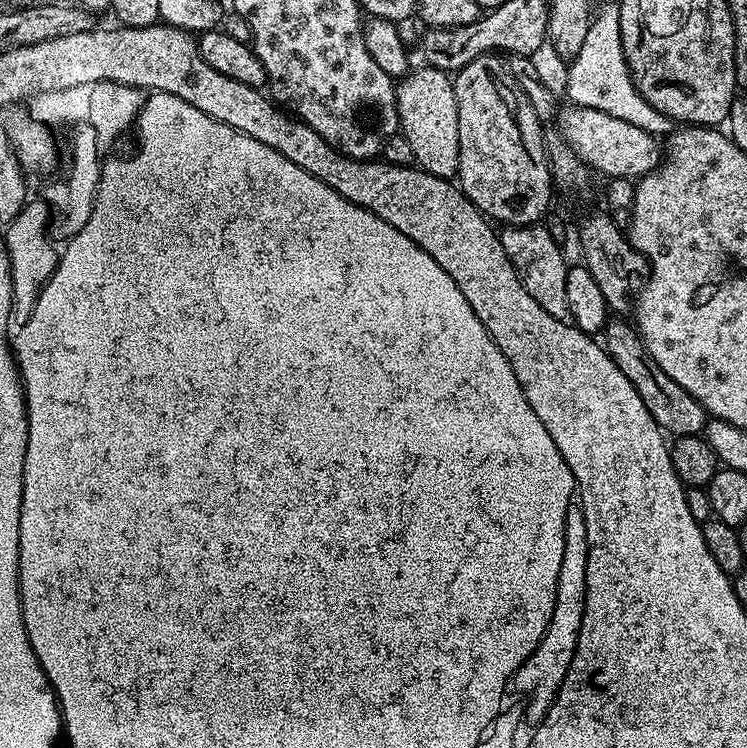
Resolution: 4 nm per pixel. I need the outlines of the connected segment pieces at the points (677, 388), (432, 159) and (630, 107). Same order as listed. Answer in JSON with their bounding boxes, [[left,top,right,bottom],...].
[[602,318,710,438],[396,66,459,180],[567,3,673,134]]

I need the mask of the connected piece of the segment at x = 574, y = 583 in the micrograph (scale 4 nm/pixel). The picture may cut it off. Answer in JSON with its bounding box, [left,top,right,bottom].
[510,502,588,726]

